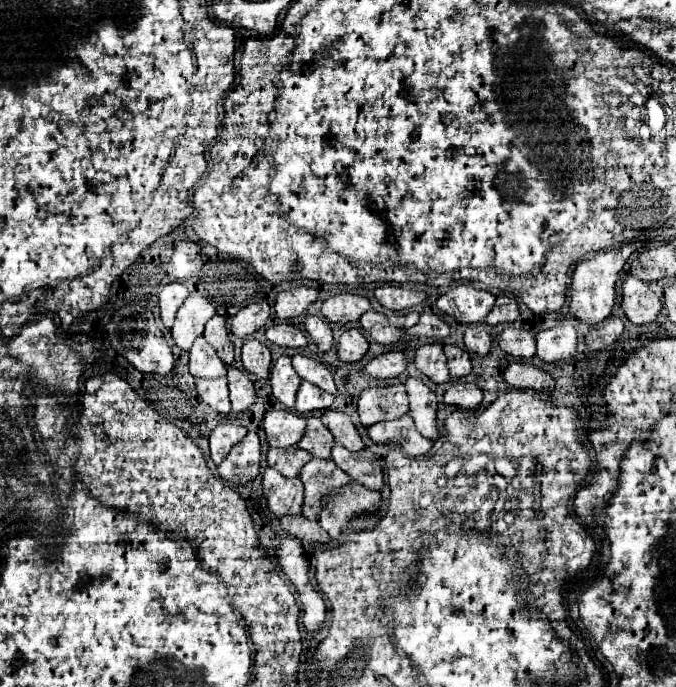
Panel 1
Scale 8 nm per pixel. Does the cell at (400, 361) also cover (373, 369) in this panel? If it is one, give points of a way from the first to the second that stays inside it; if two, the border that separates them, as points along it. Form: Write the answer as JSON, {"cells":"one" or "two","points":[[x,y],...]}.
{"cells":"one","points":[[398,367]]}

